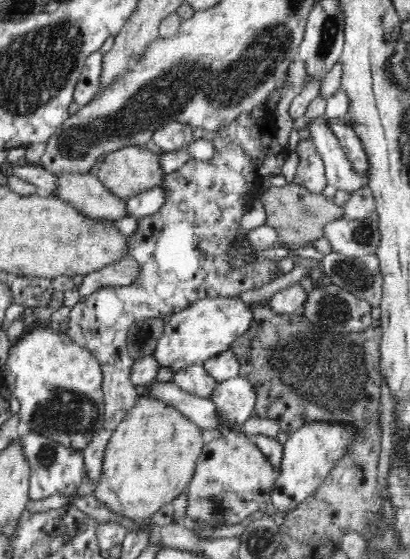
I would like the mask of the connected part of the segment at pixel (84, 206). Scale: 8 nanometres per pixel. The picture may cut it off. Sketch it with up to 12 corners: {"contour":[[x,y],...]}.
{"contour":[[53,172],[52,195],[89,218],[124,217],[91,172]]}

